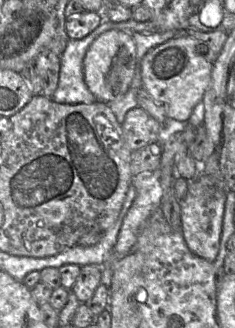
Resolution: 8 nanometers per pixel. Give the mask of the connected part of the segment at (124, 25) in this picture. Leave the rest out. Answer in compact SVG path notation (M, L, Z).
M105 18L86 37L69 39L60 57L59 82L52 97L55 102L61 104L91 104L97 100L84 82L83 60L91 43L100 34L112 29L128 32L132 36L135 32L158 32L158 29L150 20L139 22L130 19L125 22L112 22Z

